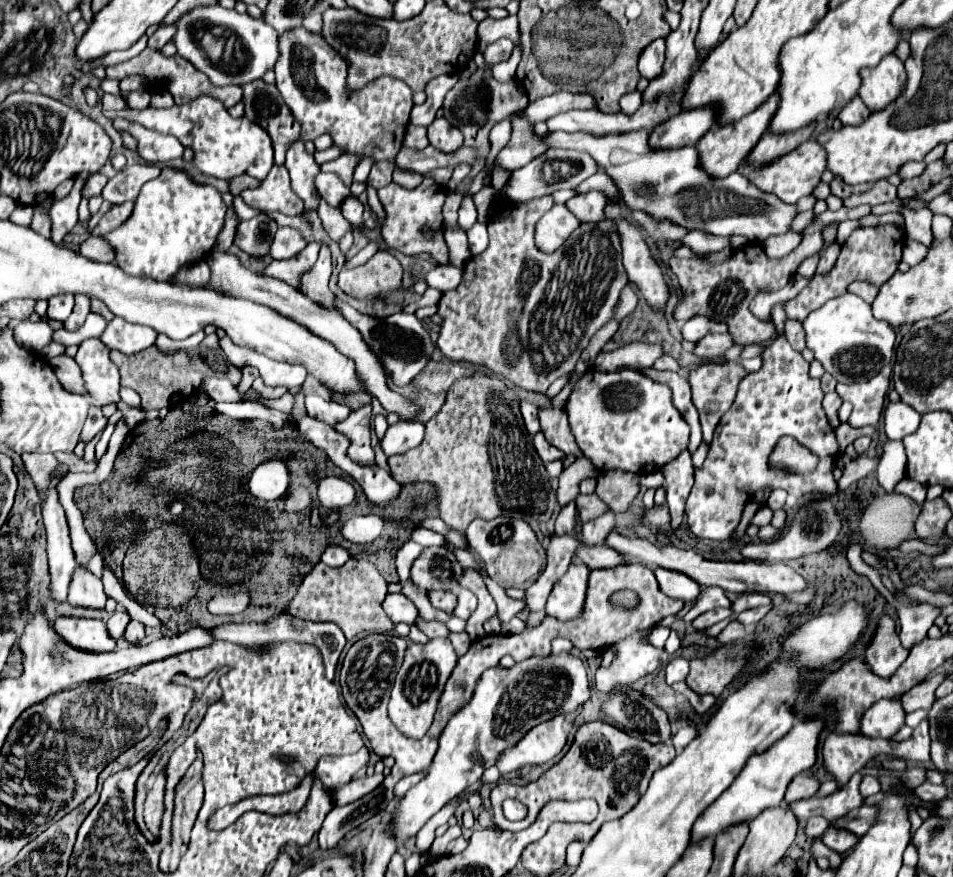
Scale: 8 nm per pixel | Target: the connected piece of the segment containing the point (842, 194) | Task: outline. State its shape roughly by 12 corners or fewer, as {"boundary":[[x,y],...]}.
{"boundary":[[838,177],[830,183],[832,195],[846,199],[864,193],[872,185],[844,185]]}

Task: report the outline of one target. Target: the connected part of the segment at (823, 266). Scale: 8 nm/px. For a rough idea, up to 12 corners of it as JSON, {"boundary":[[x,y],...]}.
{"boundary":[[828,245],[818,251],[816,273],[828,273],[836,263],[840,245]]}

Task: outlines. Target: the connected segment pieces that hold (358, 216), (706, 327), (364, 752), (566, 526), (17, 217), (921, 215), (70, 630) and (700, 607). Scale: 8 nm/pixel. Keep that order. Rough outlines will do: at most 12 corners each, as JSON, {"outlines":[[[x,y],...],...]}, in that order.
{"outlines":[[[356,197],[344,201],[342,215],[352,229],[364,229],[364,207]],[[696,315],[682,327],[682,337],[696,343],[708,333],[726,333],[724,323]],[[370,751],[354,755],[322,757],[316,777],[328,791],[346,785],[366,767]],[[574,501],[556,519],[556,535],[572,533]],[[18,205],[8,217],[16,225],[30,225],[32,207]],[[902,199],[876,205],[874,215],[900,213],[910,239],[930,247],[932,211],[908,209]],[[60,615],[54,629],[74,649],[112,651],[100,619]],[[704,589],[696,605],[684,615],[692,623],[696,615],[716,607],[730,607],[724,589]]]}

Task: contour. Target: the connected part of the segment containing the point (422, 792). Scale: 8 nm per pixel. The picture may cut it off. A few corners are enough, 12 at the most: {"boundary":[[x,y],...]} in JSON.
{"boundary":[[550,653],[492,667],[396,807],[404,843],[532,727],[590,695]]}

